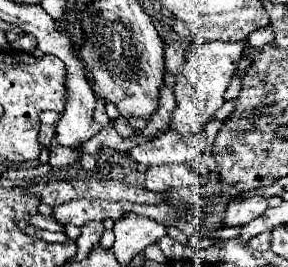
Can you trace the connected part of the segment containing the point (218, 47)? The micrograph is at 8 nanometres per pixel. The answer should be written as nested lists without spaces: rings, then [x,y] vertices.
[[[209,41],[209,43],[201,43],[199,49],[193,49],[187,53],[185,67],[181,69],[175,83],[177,107],[173,111],[171,131],[179,133],[179,137],[187,137],[193,133],[193,125],[205,125],[207,119],[213,117],[217,109],[221,109],[227,85],[237,69],[243,49],[245,49],[245,41],[239,41],[239,43]]]

